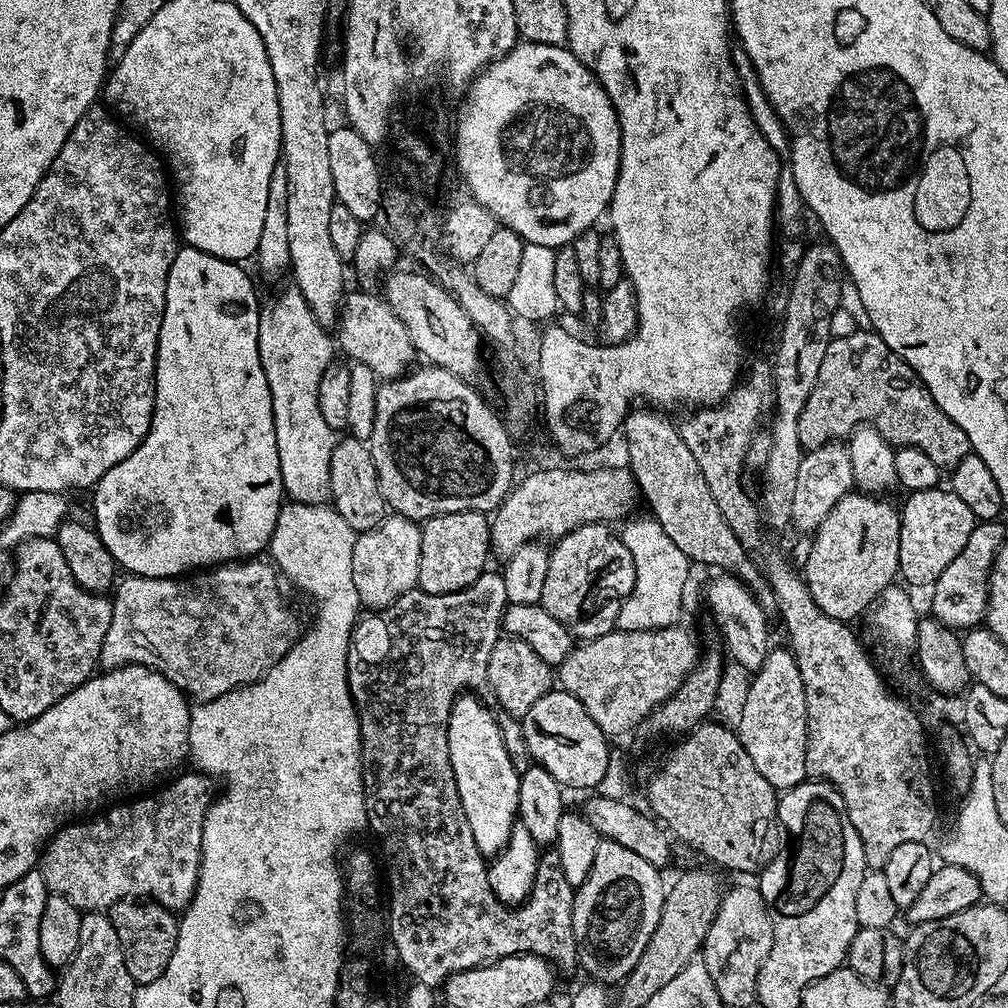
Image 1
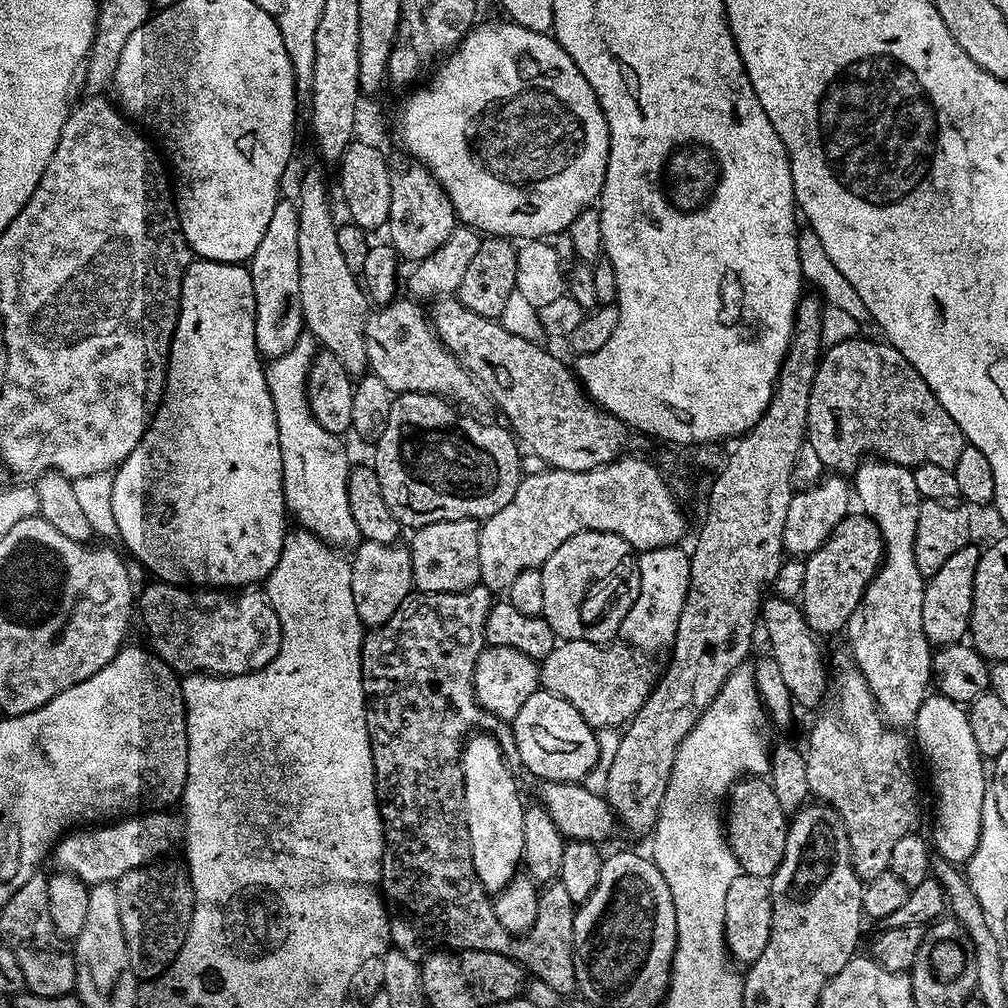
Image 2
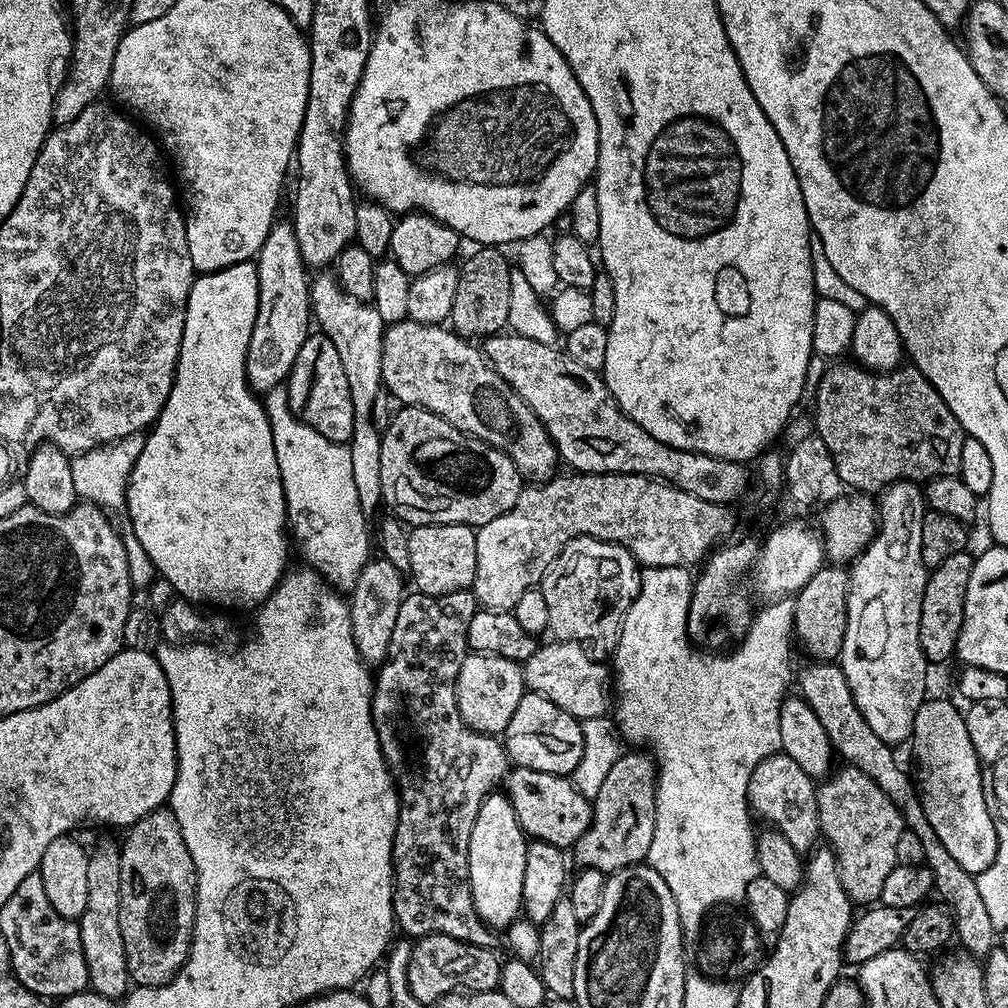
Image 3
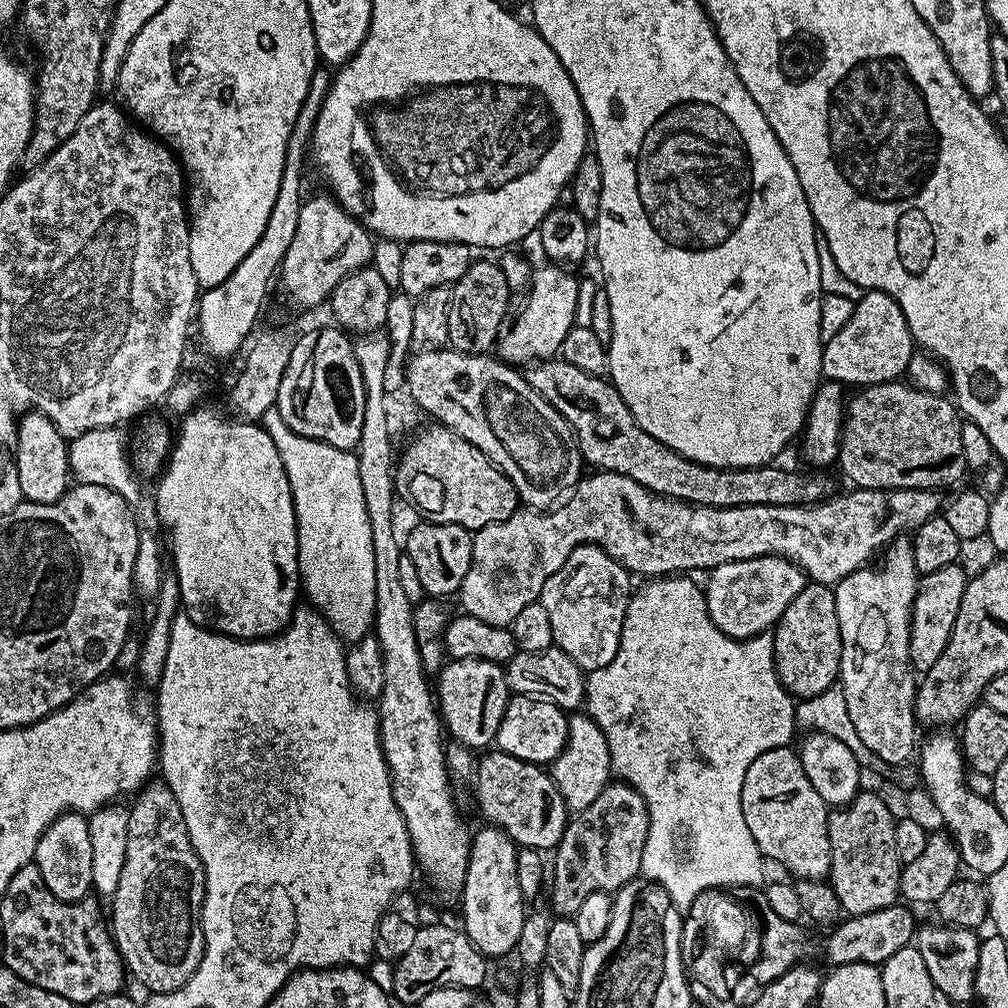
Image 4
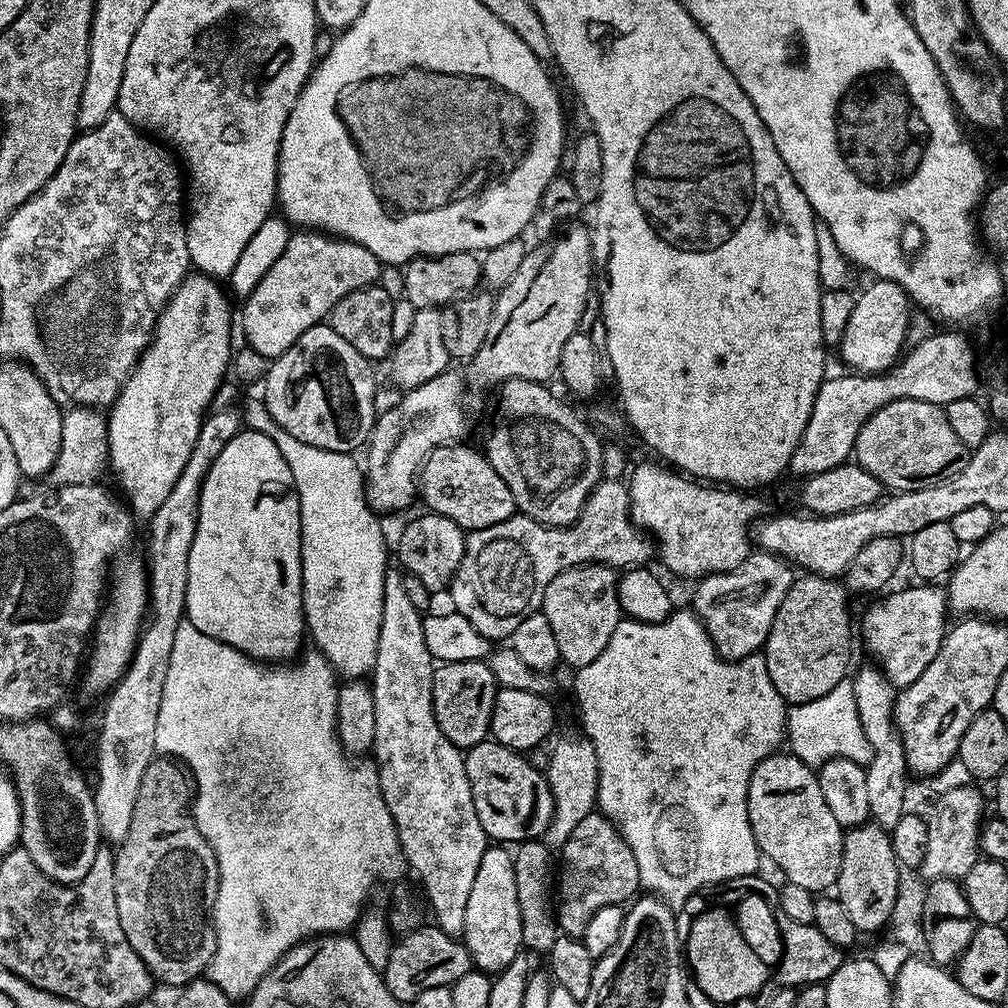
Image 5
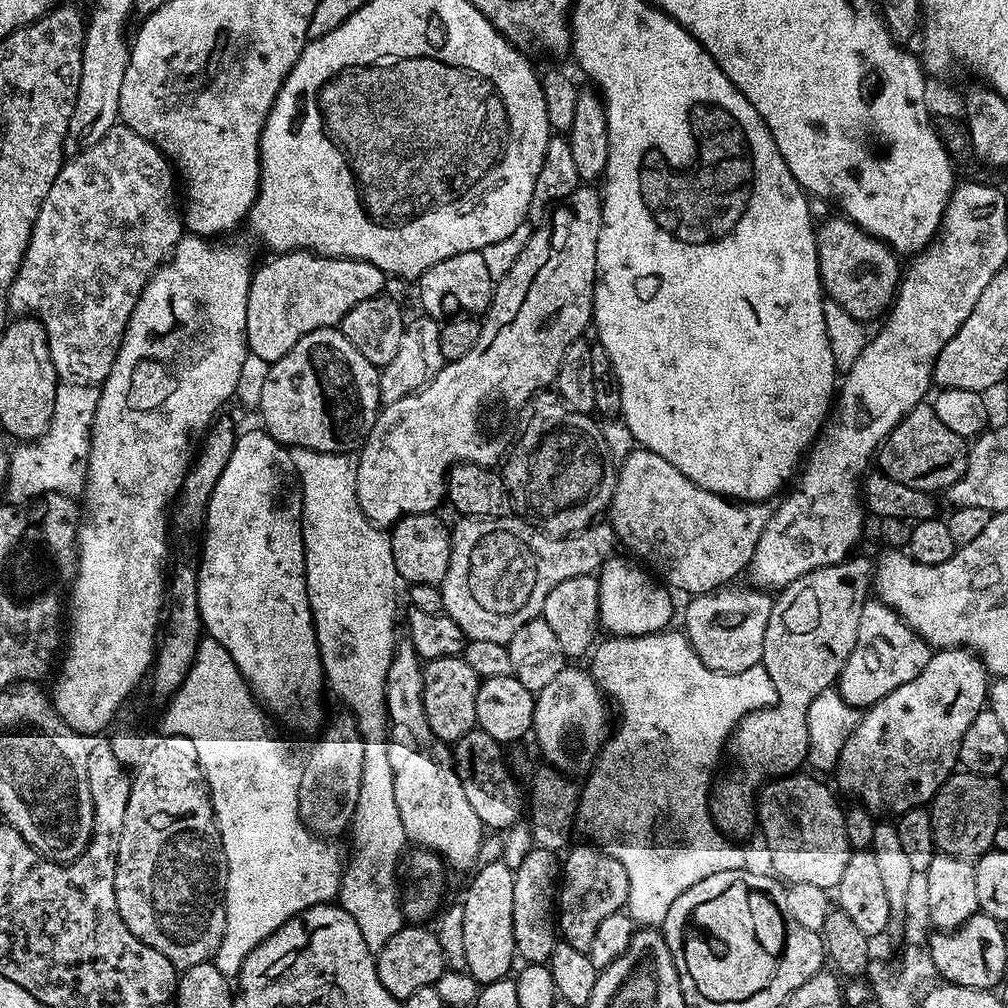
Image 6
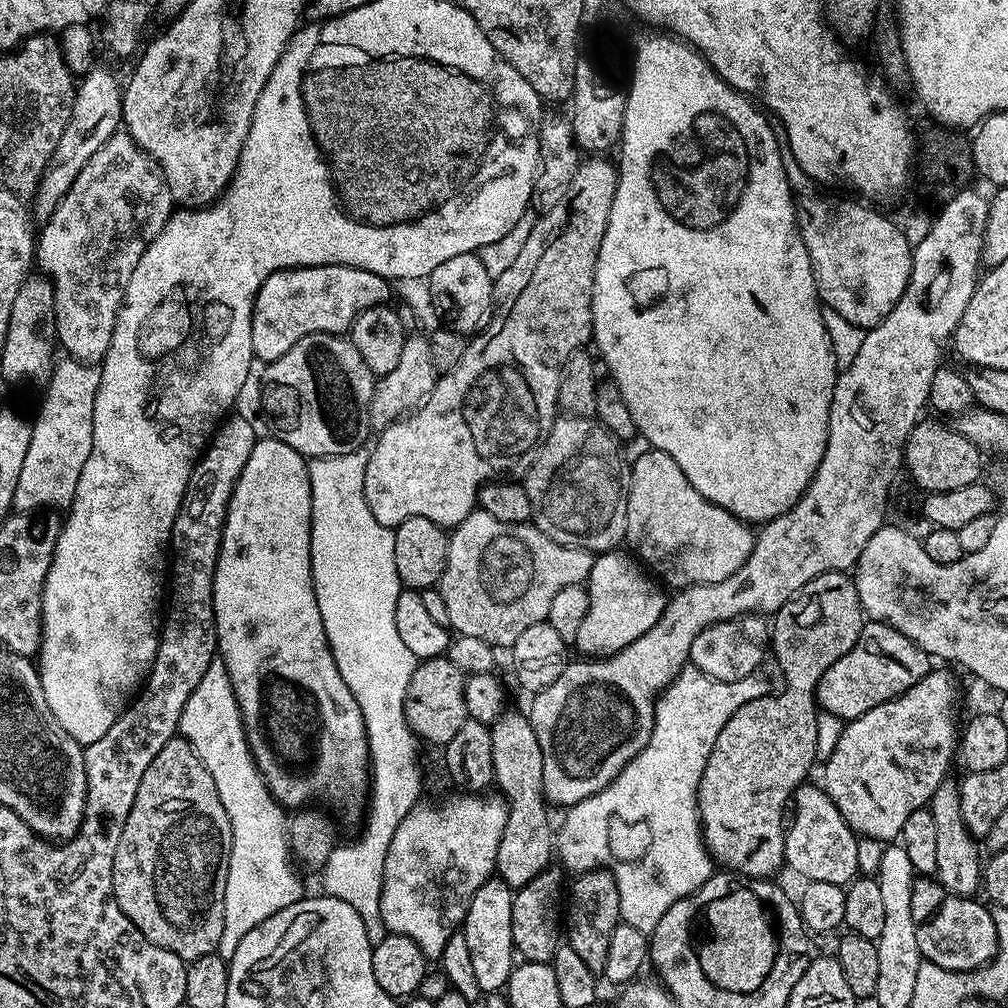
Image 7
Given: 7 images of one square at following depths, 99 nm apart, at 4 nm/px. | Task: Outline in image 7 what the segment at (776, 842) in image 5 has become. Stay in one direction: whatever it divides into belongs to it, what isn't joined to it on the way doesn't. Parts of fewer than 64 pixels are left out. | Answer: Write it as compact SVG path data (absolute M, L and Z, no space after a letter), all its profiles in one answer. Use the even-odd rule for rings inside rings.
M812 783L801 784L790 801L790 819L784 833L784 864L804 876L805 881L847 886L858 876L858 837L823 787Z

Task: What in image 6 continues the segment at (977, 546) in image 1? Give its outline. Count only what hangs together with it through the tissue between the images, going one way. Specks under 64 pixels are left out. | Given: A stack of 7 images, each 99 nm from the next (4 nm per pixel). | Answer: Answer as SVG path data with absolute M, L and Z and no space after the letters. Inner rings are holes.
M869 598L862 606L856 645L850 658L846 658L846 666L840 671L839 694L850 706L857 710L867 710L886 698L890 690L898 690L898 686L906 686L906 682L918 678L918 674L922 674L922 670L928 665L929 655L930 645L893 608L886 606L878 598Z

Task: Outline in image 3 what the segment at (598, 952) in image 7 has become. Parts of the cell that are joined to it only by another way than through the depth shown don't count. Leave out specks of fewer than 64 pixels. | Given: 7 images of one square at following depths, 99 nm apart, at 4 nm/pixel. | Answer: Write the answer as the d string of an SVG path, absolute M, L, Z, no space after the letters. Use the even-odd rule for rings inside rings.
M628 751L614 762L599 787L597 796L591 799L590 826L586 834L582 834L582 838L578 838L578 842L570 849L571 859L576 859L580 868L593 868L611 874L631 864L647 861L650 842L654 842L658 769L647 751Z

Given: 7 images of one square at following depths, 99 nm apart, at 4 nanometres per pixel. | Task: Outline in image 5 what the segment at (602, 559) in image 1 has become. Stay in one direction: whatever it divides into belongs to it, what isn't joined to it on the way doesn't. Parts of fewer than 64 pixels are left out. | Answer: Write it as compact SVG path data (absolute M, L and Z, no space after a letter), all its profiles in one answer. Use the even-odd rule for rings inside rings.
M580 564L558 574L558 578L546 586L542 611L554 630L561 661L565 665L568 663L569 669L590 666L590 662L606 650L606 642L610 642L614 626L618 626L622 619L620 600L616 597L617 579L617 569L607 564Z

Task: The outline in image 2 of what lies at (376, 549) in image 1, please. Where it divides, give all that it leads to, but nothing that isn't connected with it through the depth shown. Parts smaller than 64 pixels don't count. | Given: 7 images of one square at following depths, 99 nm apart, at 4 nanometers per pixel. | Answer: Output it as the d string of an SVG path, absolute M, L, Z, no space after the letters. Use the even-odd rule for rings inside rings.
M364 540L355 545L351 553L350 563L352 573L350 574L350 590L354 590L354 607L358 610L358 618L369 629L381 628L387 620L392 617L394 610L402 606L402 602L407 596L412 595L414 585L412 582L412 554L407 547L403 548L403 543L383 544L382 542L370 542Z

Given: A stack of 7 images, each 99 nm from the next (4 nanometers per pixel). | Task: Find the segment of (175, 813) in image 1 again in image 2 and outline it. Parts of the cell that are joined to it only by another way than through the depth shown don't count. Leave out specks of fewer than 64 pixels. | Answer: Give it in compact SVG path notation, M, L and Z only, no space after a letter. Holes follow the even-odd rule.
M148 810L143 814L132 814L127 818L120 818L115 822L105 823L103 826L84 826L79 830L69 831L56 841L54 856L56 852L57 865L55 867L59 871L69 872L72 876L78 877L82 883L89 886L93 884L111 884L122 879L130 870L151 865L153 861L160 858L155 858L155 856L160 856L163 852L170 851L175 844L177 847L181 843L183 834L184 826L181 817L177 813L175 816L172 810Z

